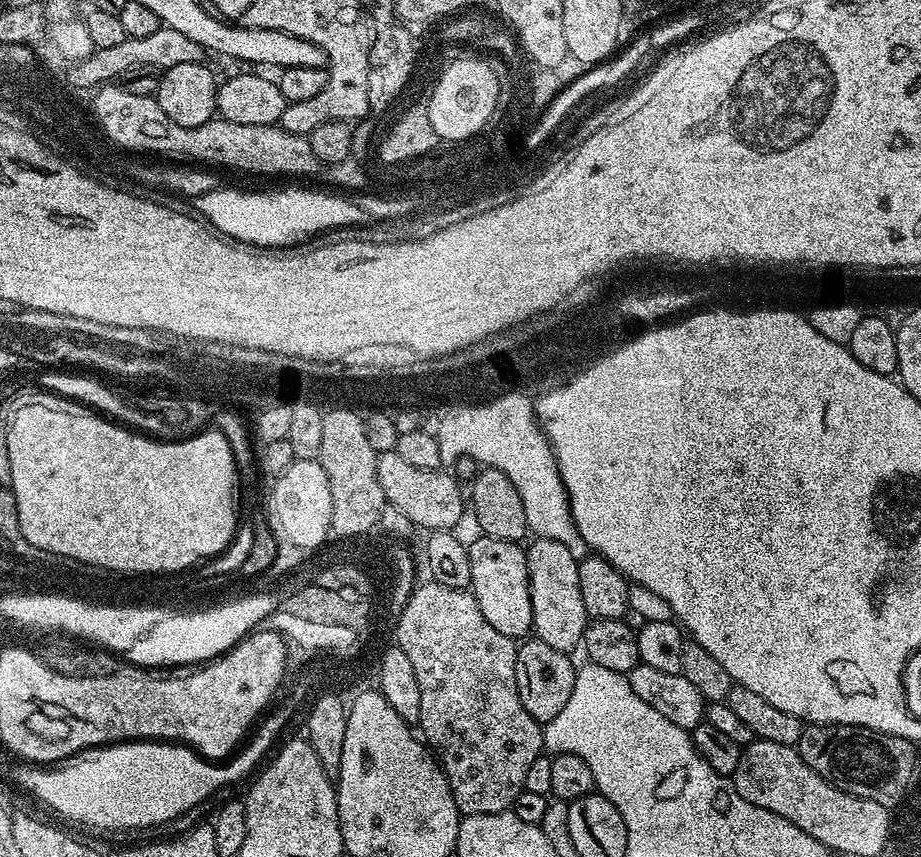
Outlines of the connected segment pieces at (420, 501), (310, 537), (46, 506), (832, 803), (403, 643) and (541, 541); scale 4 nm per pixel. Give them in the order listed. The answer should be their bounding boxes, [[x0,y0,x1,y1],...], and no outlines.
[[376,452,466,530],[267,459,332,549],[11,402,238,568],[731,739,890,835],[394,583,545,816],[525,537,590,653]]

